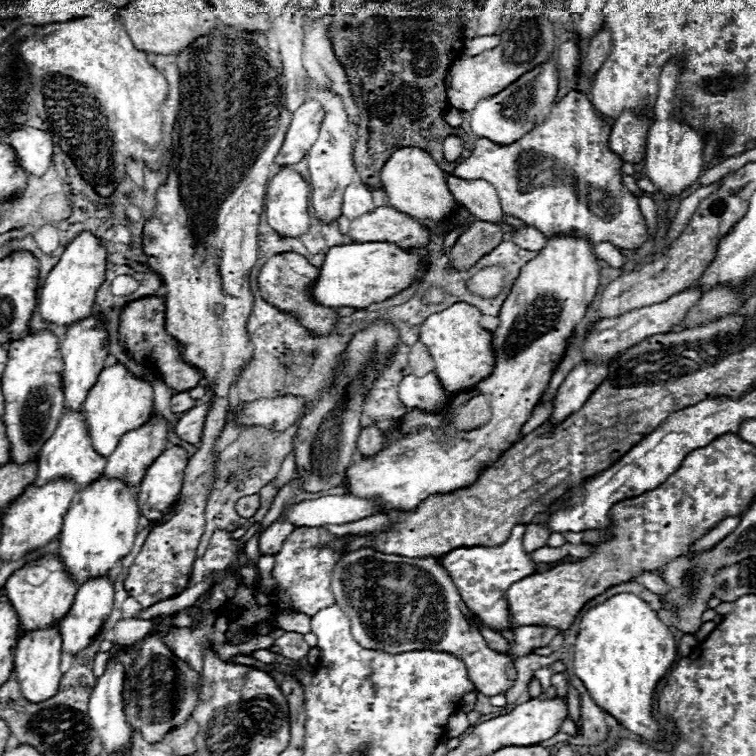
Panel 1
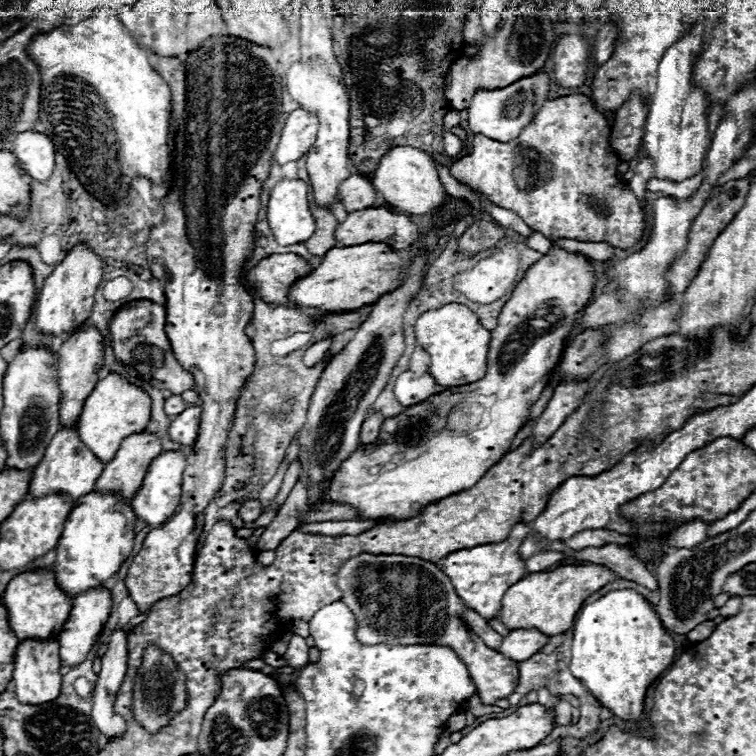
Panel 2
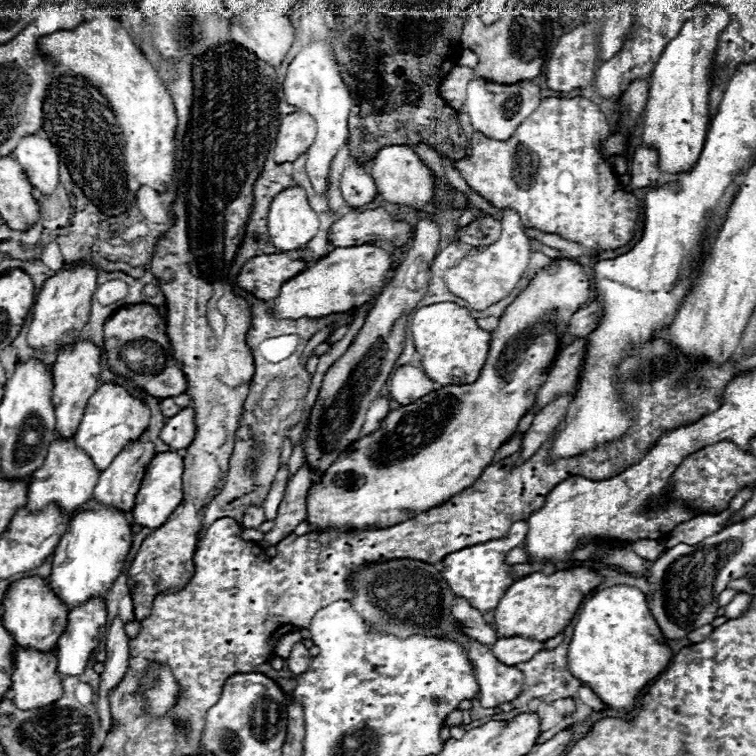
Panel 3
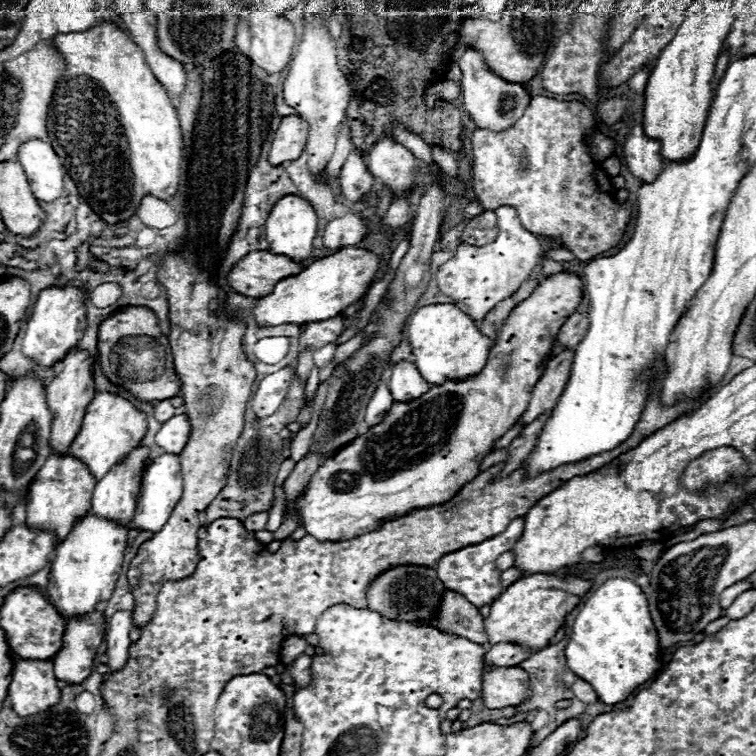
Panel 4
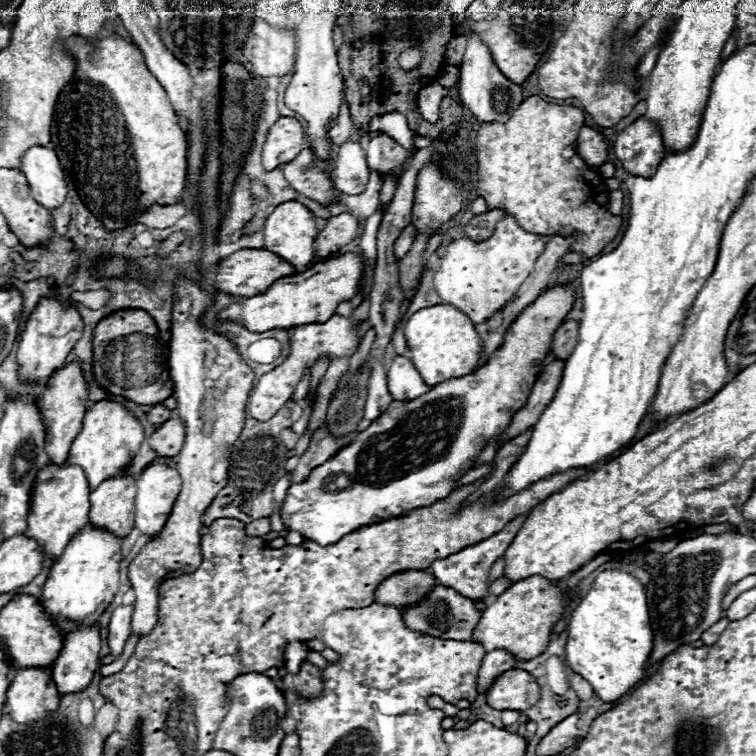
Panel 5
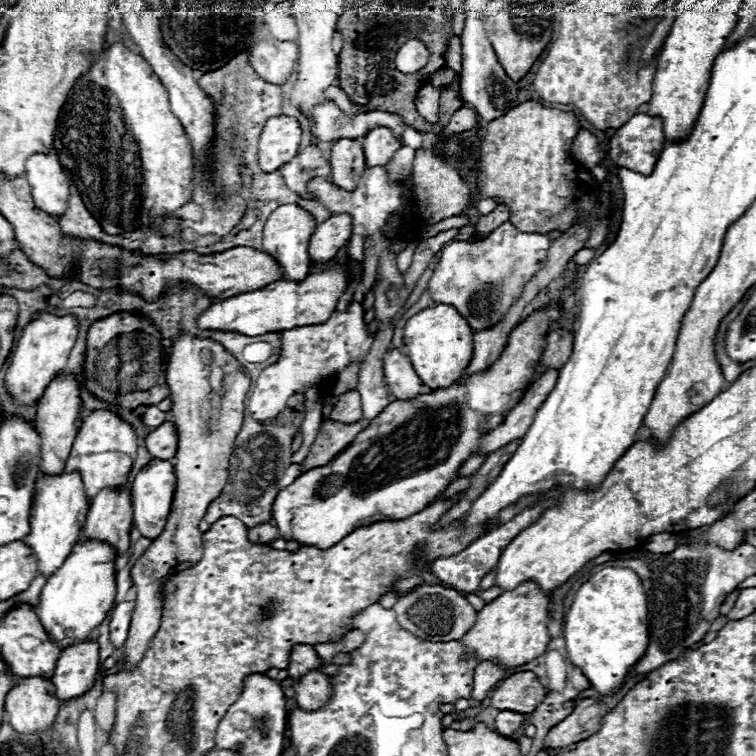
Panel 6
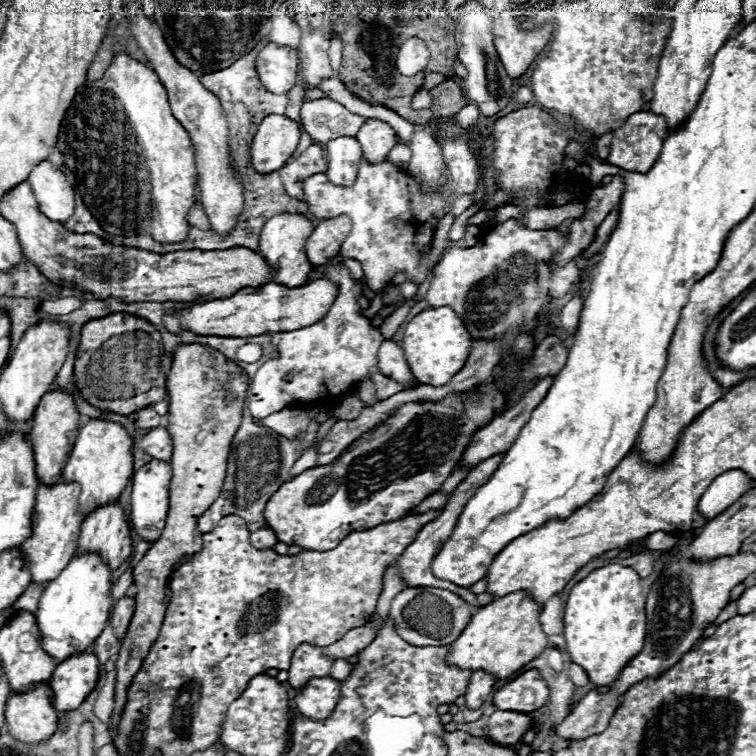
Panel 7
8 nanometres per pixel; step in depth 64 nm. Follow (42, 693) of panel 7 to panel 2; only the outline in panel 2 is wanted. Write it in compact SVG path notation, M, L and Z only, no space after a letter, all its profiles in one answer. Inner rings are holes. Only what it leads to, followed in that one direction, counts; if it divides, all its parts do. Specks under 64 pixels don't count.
M30 638L22 640L16 648L14 654L14 676L12 676L12 686L22 704L46 704L54 698L60 696L60 684L62 684L62 674L60 674L60 644L56 638L40 640L40 638Z

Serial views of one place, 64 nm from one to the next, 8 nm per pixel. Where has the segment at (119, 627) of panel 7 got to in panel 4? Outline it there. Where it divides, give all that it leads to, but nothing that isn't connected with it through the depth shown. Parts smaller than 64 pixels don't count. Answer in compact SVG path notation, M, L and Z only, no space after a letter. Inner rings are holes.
M118 610L110 620L108 620L108 632L106 632L106 642L108 642L108 672L104 678L110 678L114 672L122 670L128 662L128 648L130 648L130 638L128 632L132 628L132 618L130 612Z

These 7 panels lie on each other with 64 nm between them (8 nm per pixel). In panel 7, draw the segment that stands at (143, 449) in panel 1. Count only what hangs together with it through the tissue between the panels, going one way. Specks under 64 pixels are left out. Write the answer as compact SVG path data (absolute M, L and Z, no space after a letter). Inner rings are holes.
M120 500L98 506L84 518L78 552L100 552L114 570L132 554L132 546L134 542L130 536L128 516Z

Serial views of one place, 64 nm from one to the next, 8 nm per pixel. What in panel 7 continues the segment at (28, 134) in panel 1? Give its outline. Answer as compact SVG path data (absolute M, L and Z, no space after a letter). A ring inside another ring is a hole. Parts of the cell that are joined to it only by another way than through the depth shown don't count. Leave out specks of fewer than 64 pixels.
M38 162L32 168L28 182L40 212L44 212L50 220L66 222L72 216L76 206L72 186L66 182L66 176L60 170L54 170L52 162Z

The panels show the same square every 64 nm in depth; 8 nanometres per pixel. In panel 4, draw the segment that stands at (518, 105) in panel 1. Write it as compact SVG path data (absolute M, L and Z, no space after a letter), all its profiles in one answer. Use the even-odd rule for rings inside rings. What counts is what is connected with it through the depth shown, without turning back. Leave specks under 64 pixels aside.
M468 48L456 64L462 70L462 106L478 128L502 132L502 130L510 128L524 114L526 106L532 100L532 94L528 94L528 90L522 84L512 84L512 82L506 82L500 76L492 74L484 64L482 52Z

